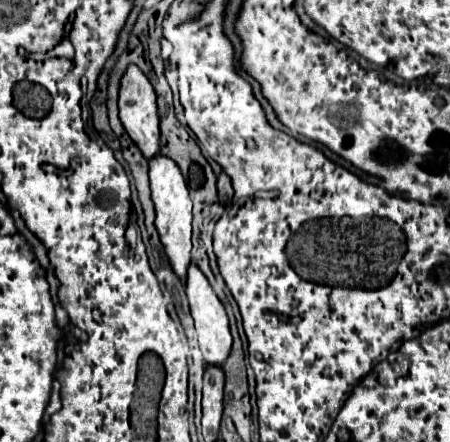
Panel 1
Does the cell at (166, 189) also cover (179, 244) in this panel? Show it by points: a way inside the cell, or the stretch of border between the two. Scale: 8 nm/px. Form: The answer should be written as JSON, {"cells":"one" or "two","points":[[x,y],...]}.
{"cells":"one","points":[[173,212]]}

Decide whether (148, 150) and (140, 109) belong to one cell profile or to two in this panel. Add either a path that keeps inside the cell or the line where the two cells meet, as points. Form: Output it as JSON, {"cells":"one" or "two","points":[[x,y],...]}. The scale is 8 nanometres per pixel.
{"cells":"one","points":[[138,134]]}

